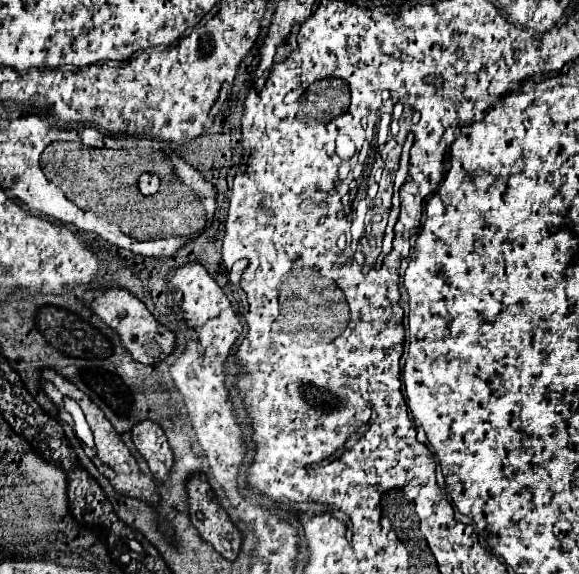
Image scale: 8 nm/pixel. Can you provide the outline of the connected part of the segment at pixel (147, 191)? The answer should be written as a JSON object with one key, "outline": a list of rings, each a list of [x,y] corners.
{"outline":[[[143,173],[138,180],[138,189],[142,195],[154,195],[160,187],[160,177],[154,173]]]}

